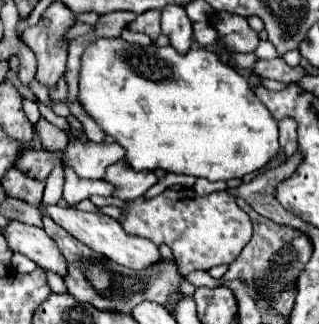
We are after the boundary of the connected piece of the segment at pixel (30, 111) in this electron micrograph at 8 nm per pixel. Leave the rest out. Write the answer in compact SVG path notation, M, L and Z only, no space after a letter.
M23 97L23 109L27 118L35 126L41 117L37 103Z

